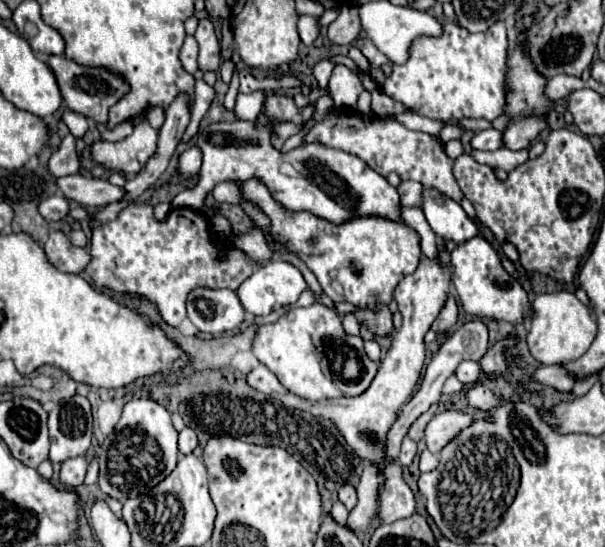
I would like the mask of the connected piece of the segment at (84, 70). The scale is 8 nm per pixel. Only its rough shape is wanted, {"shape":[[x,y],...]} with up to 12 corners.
{"shape":[[50,55],[64,103],[106,123],[128,85],[106,69]]}

